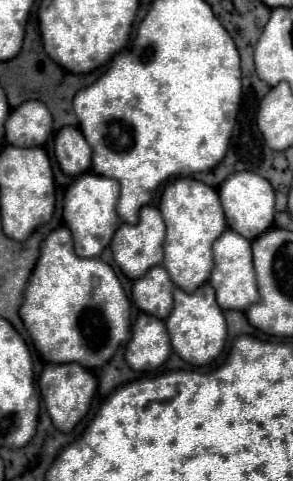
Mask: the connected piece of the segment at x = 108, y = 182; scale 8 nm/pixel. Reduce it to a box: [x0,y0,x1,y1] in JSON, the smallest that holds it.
[64,173,120,257]

